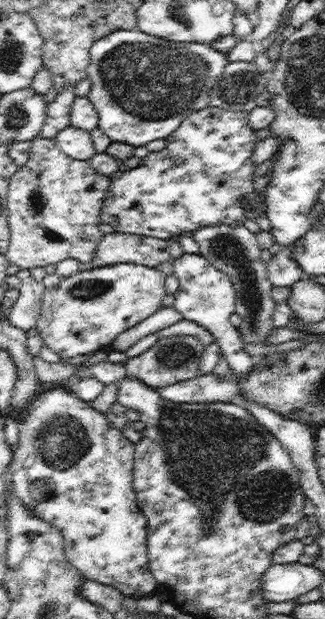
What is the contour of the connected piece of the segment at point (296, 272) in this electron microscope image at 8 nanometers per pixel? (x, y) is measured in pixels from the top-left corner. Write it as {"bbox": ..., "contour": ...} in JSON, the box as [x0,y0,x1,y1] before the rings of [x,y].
{"bbox":[266,243,304,287],"contour":[[[296,243],[284,245],[276,255],[268,259],[266,267],[268,267],[268,281],[272,287],[292,287],[294,283],[304,279],[304,271],[292,257],[294,249]]]}

